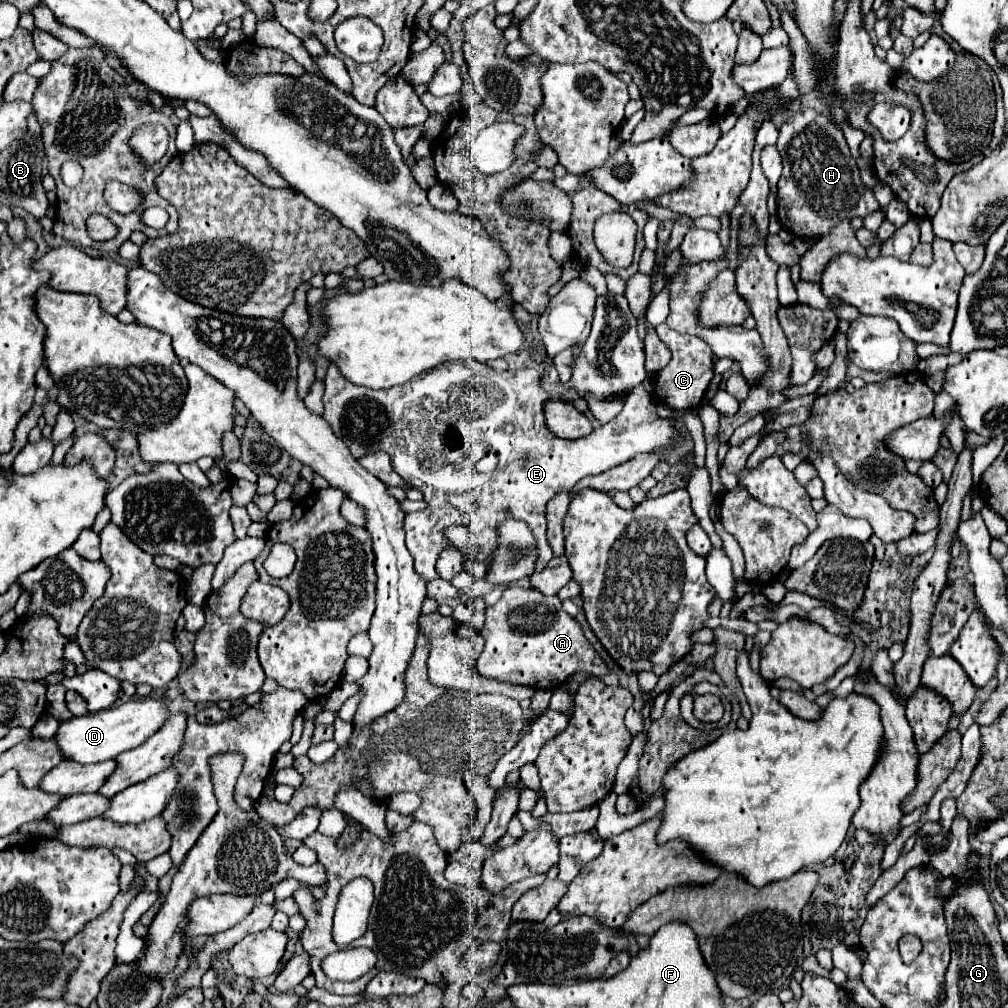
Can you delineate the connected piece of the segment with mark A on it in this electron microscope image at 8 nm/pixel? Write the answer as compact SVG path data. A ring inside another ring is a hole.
M515 586L503 590L499 602L485 610L481 636L485 638L485 650L477 660L477 672L485 678L523 684L537 690L553 690L581 670L595 676L609 674L609 668L591 648L577 620L563 612L557 596L545 598L533 590ZM521 618L533 622L521 622Z

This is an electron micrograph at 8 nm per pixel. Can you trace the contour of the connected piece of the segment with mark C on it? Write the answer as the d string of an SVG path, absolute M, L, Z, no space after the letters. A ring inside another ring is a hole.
M659 324L657 328L659 338L663 340L663 344L673 352L671 362L657 372L657 382L655 382L655 398L657 402L673 408L673 410L683 410L689 406L699 406L705 398L707 386L713 378L713 352L709 350L709 344L699 338L699 336L687 336L687 334L677 334L675 330L669 330L669 326Z

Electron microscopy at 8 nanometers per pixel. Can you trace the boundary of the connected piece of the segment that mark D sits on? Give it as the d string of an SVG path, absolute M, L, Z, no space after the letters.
M133 698L117 708L61 722L53 740L65 760L79 762L79 764L95 764L95 762L117 758L117 754L139 746L151 734L155 734L167 718L169 718L169 710L163 700Z

